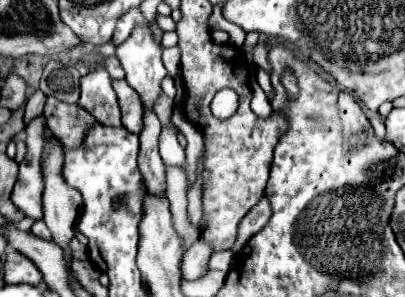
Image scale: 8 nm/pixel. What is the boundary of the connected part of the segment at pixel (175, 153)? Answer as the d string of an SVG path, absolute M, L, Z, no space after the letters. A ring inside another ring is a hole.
M164 129L160 133L160 155L166 165L174 165L180 169L186 167L186 153L184 147L180 147L180 143L176 141L174 129Z

